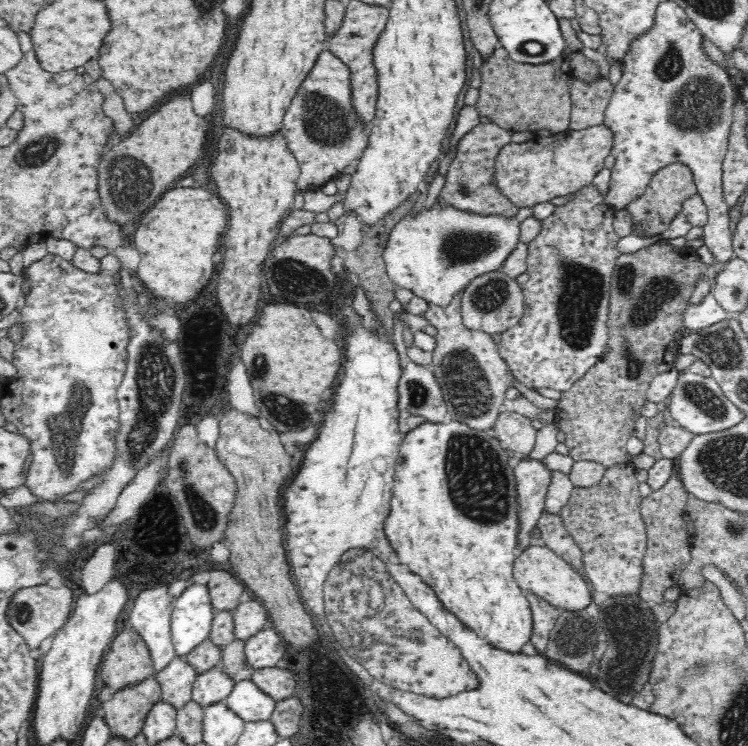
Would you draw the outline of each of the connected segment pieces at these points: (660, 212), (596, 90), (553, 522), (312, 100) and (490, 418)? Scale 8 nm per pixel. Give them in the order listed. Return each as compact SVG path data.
M670 164L670 166L662 168L662 171L658 172L656 176L652 176L652 182L646 188L646 192L638 200L634 200L629 206L626 206L626 210L630 214L634 225L648 222L650 224L650 233L661 235L670 227L672 220L682 213L684 202L692 196L696 196L696 194L697 188L691 172L683 164Z
M572 76L568 82L571 94L569 130L582 130L604 123L604 114L615 90L608 78L600 78L592 85Z
M542 512L537 524L542 529L542 544L561 556L590 585L582 551L567 534L563 520L559 515Z
M325 48L316 60L316 66L310 70L310 74L306 77L306 81L294 96L290 108L286 110L280 132L285 140L287 150L293 154L298 163L300 176L297 180L297 189L303 194L319 190L328 182L334 182L338 176L345 174L344 170L348 166L356 164L362 158L366 148L370 146L371 132L369 123L362 121L362 115L358 113L354 99L352 99L352 71L333 52Z
M458 289L445 305L430 301L424 318L430 322L438 334L432 350L431 368L434 378L441 387L443 398L448 405L451 420L468 426L474 431L490 432L500 416L500 408L506 402L506 392L514 388L516 377L506 359L502 357L498 343L492 334L482 329L466 327L462 320L462 289Z

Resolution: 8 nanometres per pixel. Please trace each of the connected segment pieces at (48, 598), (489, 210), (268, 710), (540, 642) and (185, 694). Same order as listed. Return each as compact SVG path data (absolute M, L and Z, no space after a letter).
M47 584L34 585L14 591L5 612L7 623L26 641L30 650L38 648L46 638L50 638L64 626L70 614L73 592L63 585L52 588Z
M480 123L467 132L456 146L456 156L452 160L445 183L437 198L437 206L446 208L450 206L460 212L469 212L476 216L501 216L512 220L518 216L518 205L510 201L498 189L496 183L496 158L506 144L512 143L512 131L498 126L496 123Z
M242 680L234 684L224 703L246 724L270 721L276 701L264 694L251 680Z
M525 592L532 608L534 630L530 641L535 646L538 654L544 654L547 647L550 633L555 627L559 608L552 606L547 600L536 596L533 592Z
M176 656L164 670L156 672L153 679L161 690L160 700L178 711L192 700L191 692L197 676L192 665Z

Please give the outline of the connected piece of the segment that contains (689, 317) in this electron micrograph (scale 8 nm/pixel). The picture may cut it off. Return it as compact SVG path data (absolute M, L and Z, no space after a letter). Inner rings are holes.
M711 291L700 304L689 304L688 310L684 312L684 326L690 327L694 332L727 319L728 312L718 304Z

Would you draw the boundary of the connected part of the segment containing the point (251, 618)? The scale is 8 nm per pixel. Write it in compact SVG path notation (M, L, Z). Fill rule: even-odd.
M244 598L231 613L235 639L241 640L241 642L245 642L252 636L256 636L261 630L269 628L267 611L259 601Z

